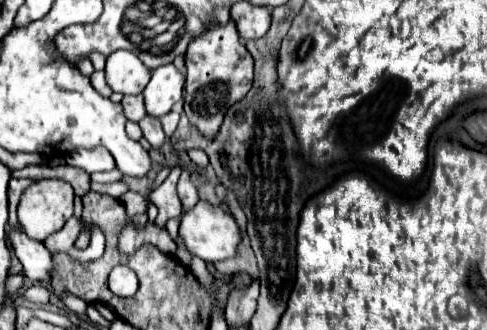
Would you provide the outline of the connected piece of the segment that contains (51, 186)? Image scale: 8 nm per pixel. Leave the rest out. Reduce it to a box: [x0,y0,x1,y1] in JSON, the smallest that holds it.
[18,180,74,240]

